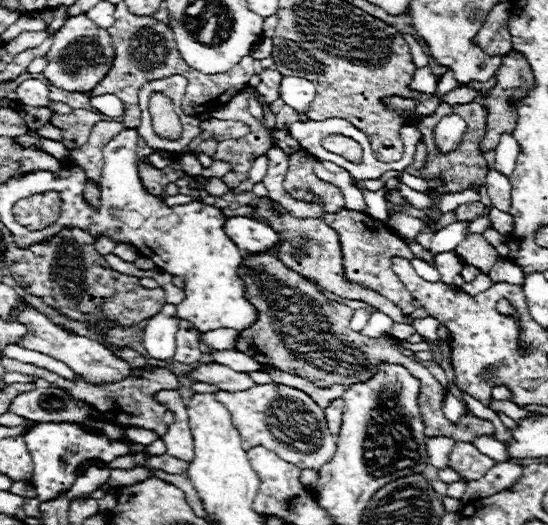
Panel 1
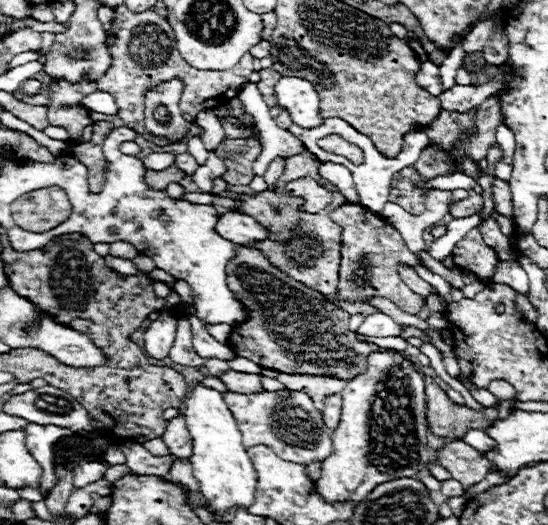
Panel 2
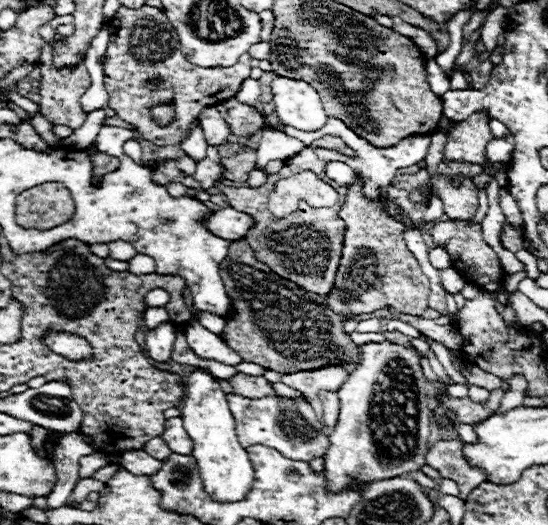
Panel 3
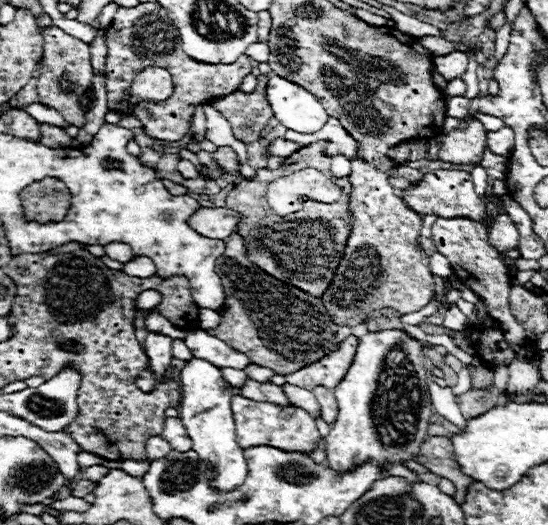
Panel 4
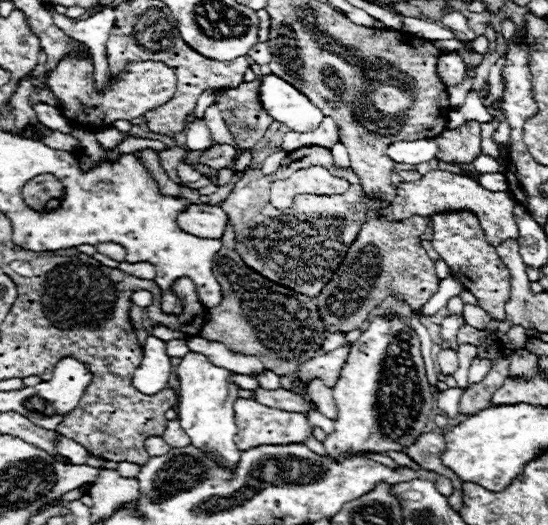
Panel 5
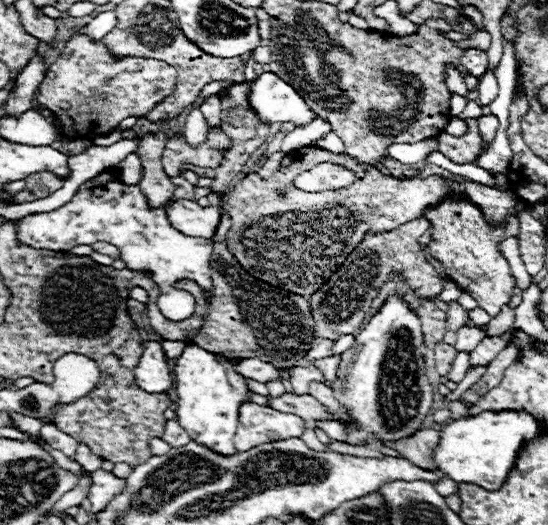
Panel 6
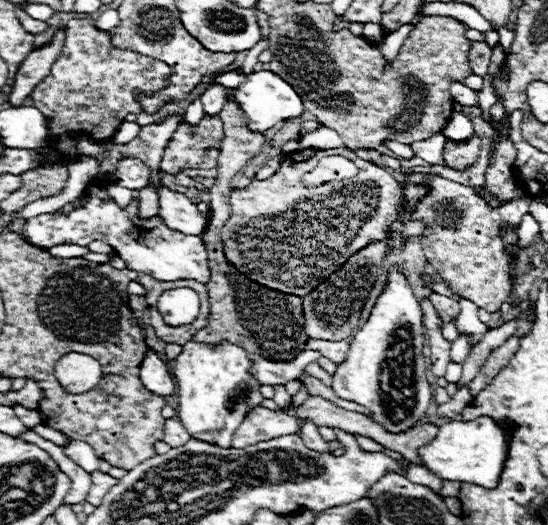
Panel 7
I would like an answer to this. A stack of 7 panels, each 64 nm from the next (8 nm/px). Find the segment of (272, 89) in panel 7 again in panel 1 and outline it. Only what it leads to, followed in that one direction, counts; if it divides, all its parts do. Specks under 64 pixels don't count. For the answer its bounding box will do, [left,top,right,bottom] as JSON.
[280,76,316,122]

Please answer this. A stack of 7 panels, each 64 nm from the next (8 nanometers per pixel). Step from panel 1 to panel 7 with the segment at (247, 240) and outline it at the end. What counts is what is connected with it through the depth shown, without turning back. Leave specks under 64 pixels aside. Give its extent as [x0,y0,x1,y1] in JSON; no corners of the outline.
[158,184,208,236]

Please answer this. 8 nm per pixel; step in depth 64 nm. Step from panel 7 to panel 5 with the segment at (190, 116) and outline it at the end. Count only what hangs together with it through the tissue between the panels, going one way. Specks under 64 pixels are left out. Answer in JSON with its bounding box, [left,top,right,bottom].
[186,118,212,150]

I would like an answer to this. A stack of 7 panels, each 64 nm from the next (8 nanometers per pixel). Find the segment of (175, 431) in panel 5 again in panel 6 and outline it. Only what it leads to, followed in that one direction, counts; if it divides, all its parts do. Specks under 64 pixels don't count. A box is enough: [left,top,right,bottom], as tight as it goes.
[162,420,190,448]

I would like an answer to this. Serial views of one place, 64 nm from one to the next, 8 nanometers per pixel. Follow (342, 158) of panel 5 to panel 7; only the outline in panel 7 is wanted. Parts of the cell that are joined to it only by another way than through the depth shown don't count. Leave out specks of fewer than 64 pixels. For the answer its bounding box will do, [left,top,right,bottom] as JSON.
[300,125,344,148]

